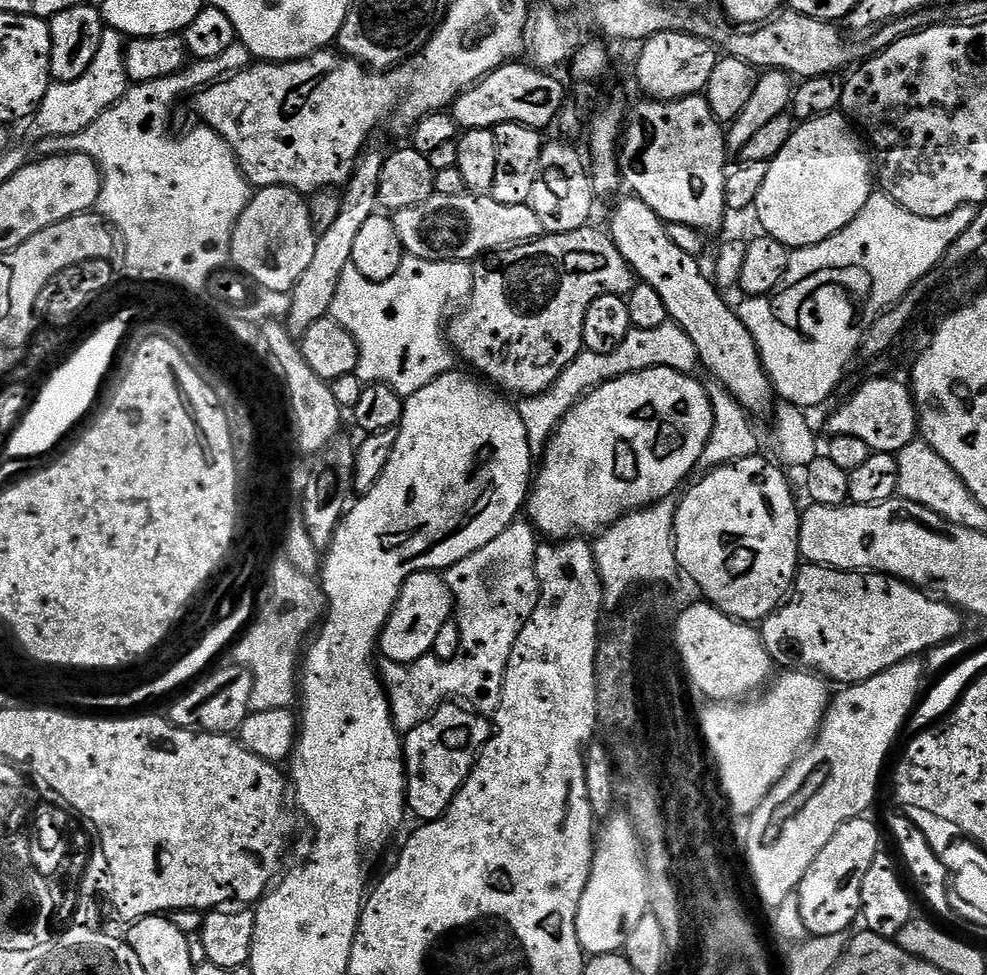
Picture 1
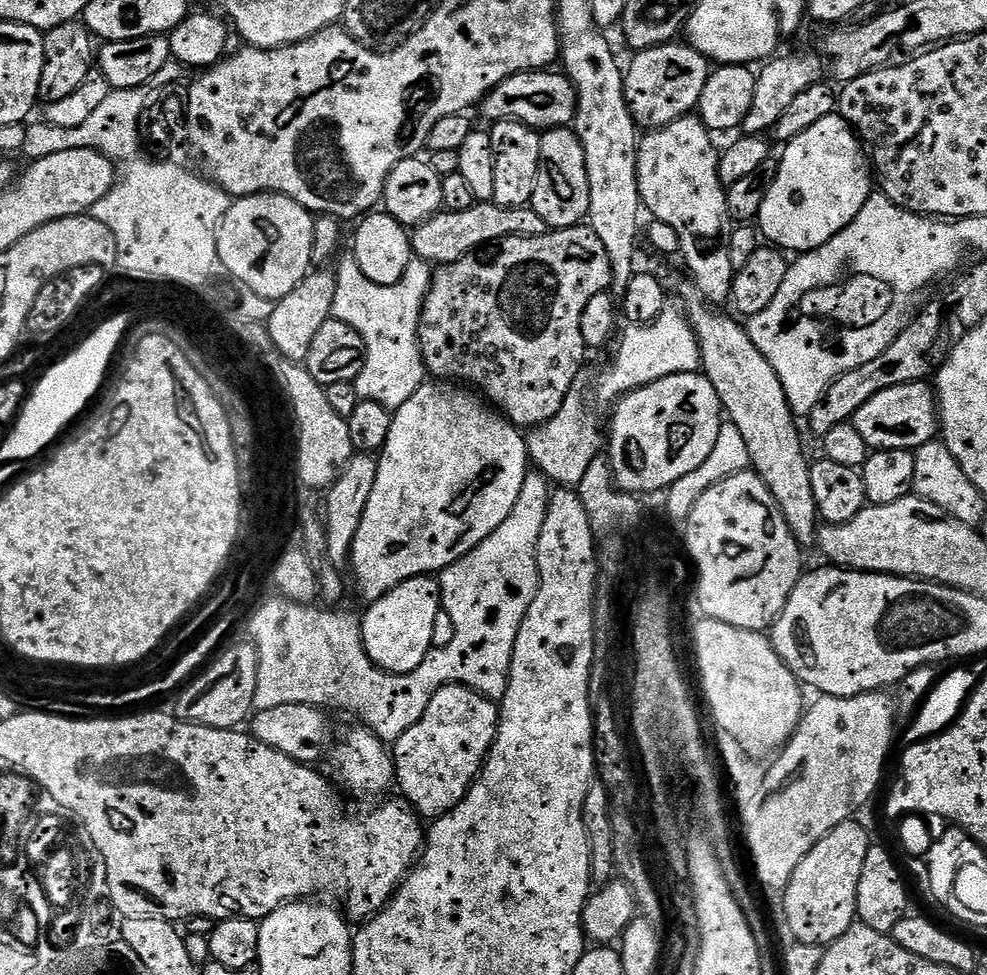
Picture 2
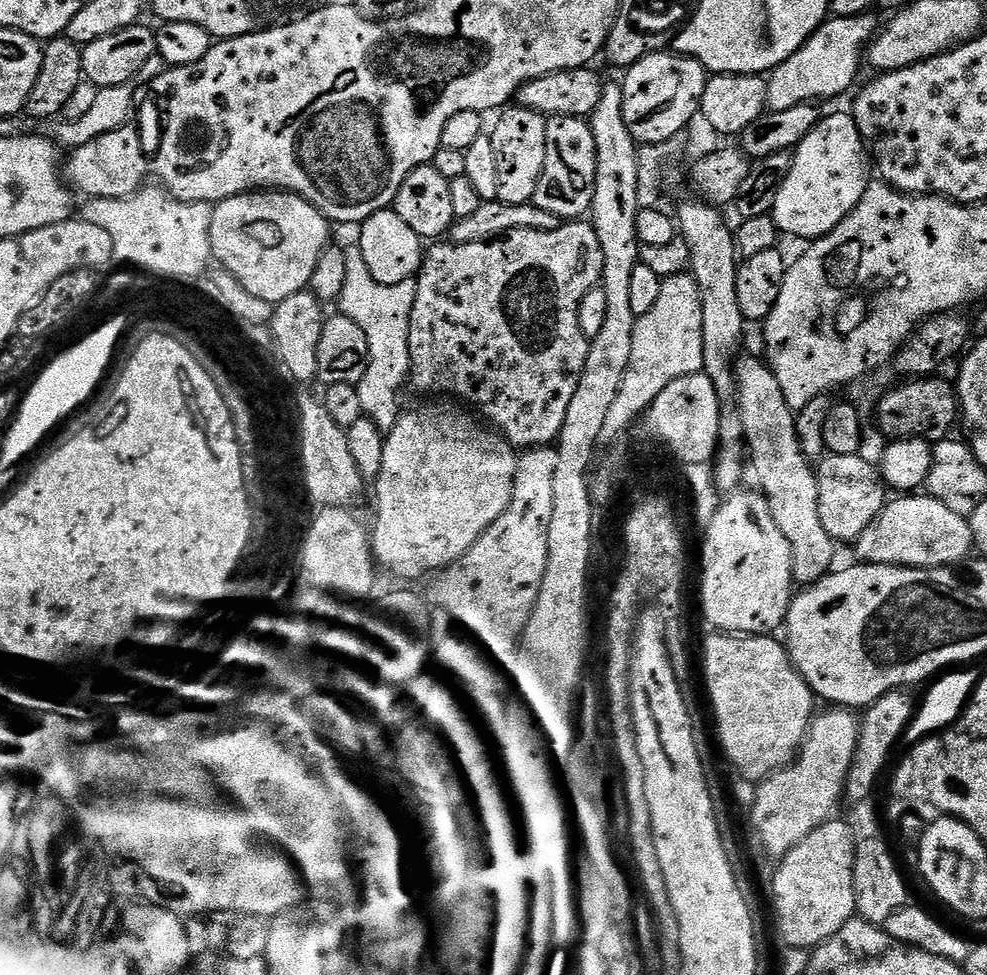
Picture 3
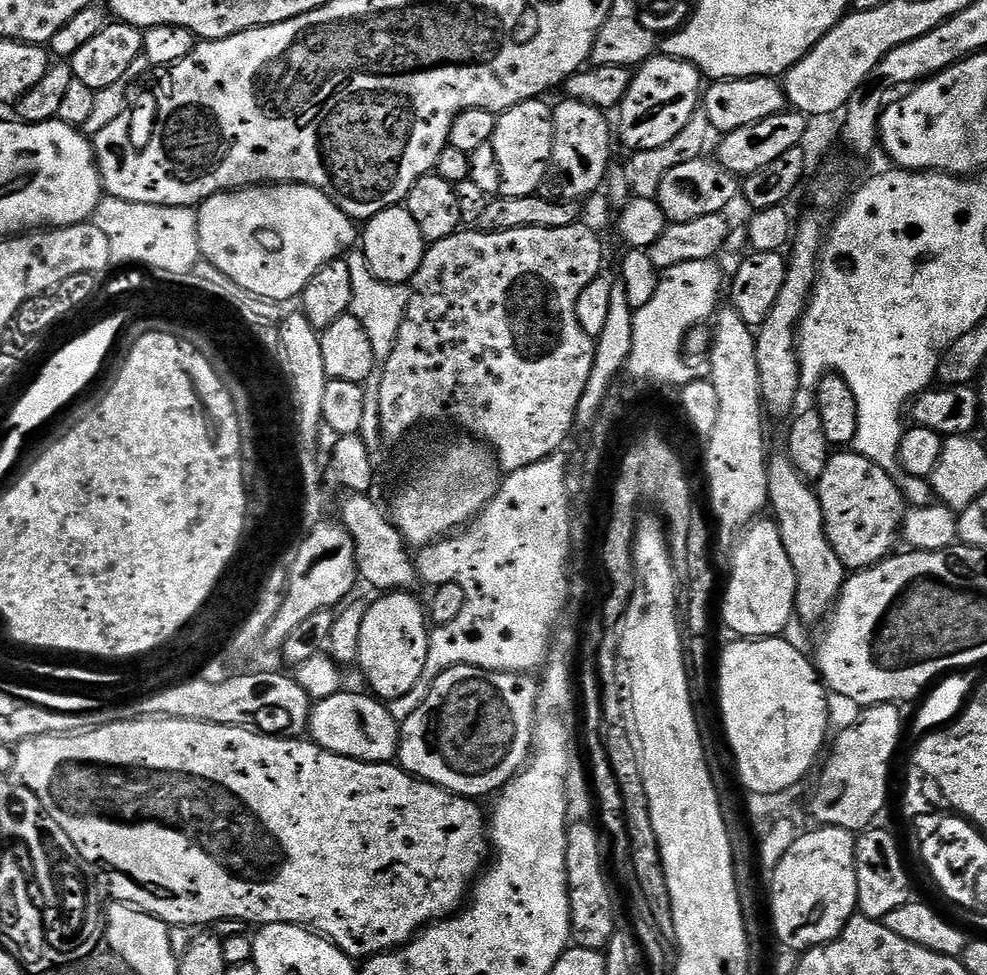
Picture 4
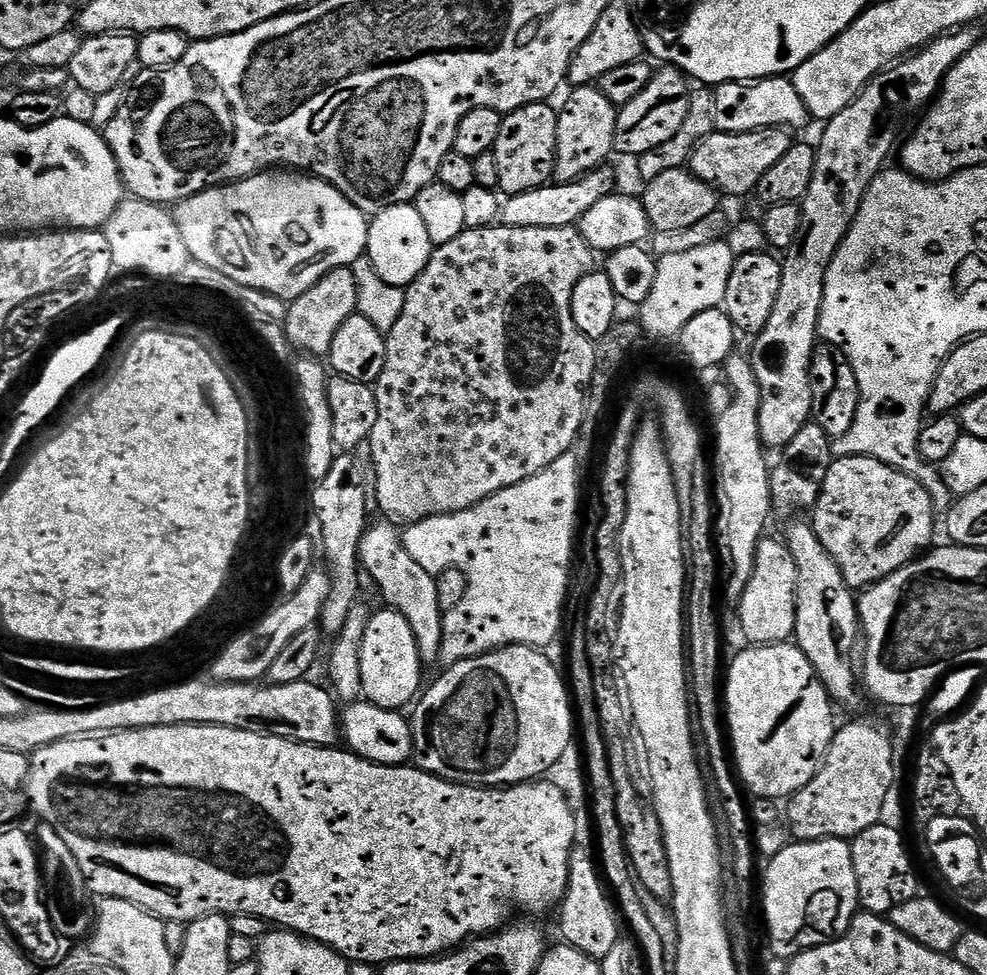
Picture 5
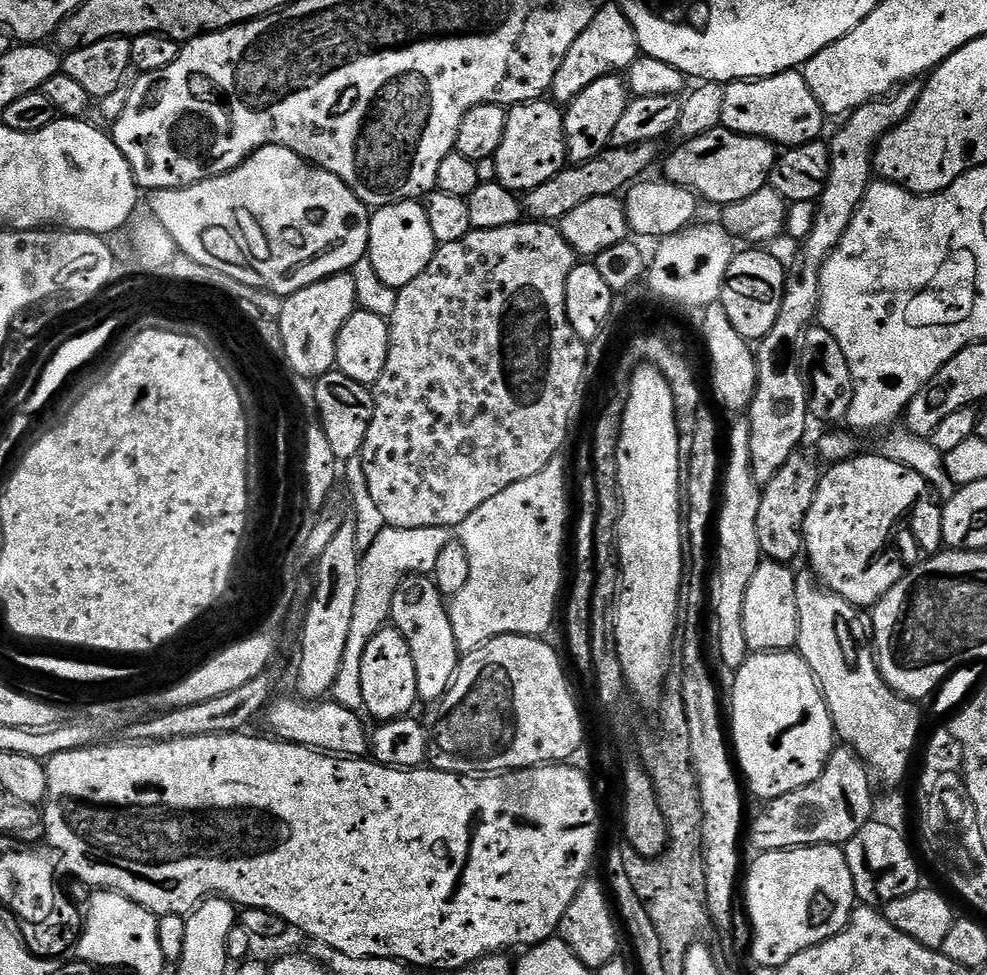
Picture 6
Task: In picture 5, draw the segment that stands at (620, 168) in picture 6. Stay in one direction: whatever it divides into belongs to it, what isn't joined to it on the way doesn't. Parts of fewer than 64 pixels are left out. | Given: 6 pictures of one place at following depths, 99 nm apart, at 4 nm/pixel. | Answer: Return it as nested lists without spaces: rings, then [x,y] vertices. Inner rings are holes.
[[[601,166],[590,170],[574,182],[549,182],[541,188],[526,190],[517,196],[508,196],[500,205],[499,223],[506,228],[571,228],[579,225],[586,210],[617,191],[616,172],[608,167]]]

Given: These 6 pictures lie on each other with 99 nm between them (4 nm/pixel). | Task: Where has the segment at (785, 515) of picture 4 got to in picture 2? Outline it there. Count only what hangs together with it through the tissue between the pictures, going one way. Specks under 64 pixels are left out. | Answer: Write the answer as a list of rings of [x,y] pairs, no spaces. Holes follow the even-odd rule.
[[[691,283],[681,286],[680,296],[688,300],[682,308],[700,347],[703,375],[714,386],[723,415],[738,426],[746,441],[746,450],[750,450],[752,459],[751,471],[760,476],[774,494],[797,542],[802,546],[815,545],[822,521],[814,502],[814,486],[810,486],[810,460],[804,457],[800,432],[796,429],[798,420],[788,405],[786,390],[782,390],[778,374],[774,374],[774,366],[766,362],[754,336],[739,324],[741,321],[723,316],[720,313],[723,311],[703,299]]]

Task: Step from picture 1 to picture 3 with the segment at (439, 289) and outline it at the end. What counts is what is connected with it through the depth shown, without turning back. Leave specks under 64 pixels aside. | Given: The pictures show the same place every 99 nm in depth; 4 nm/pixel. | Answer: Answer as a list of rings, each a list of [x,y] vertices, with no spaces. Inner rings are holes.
[[[359,246],[344,248],[346,254],[346,284],[342,286],[342,294],[338,301],[339,311],[358,326],[362,326],[362,334],[366,334],[366,342],[370,342],[370,358],[368,369],[358,385],[358,394],[362,397],[362,410],[366,416],[385,434],[392,431],[396,421],[402,415],[400,408],[400,391],[410,377],[410,310],[416,297],[415,279],[397,284],[383,284],[370,274],[366,266],[366,258],[362,258]]]

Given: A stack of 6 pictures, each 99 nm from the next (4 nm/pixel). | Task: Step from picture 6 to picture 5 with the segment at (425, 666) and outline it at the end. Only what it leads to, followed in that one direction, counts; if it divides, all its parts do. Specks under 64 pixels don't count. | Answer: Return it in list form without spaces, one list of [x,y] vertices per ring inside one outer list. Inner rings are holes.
[[[392,522],[369,523],[360,543],[360,567],[376,583],[383,603],[396,609],[410,622],[418,654],[425,665],[432,664],[444,652],[444,612],[438,604],[438,586],[432,576],[406,551],[401,529]]]

